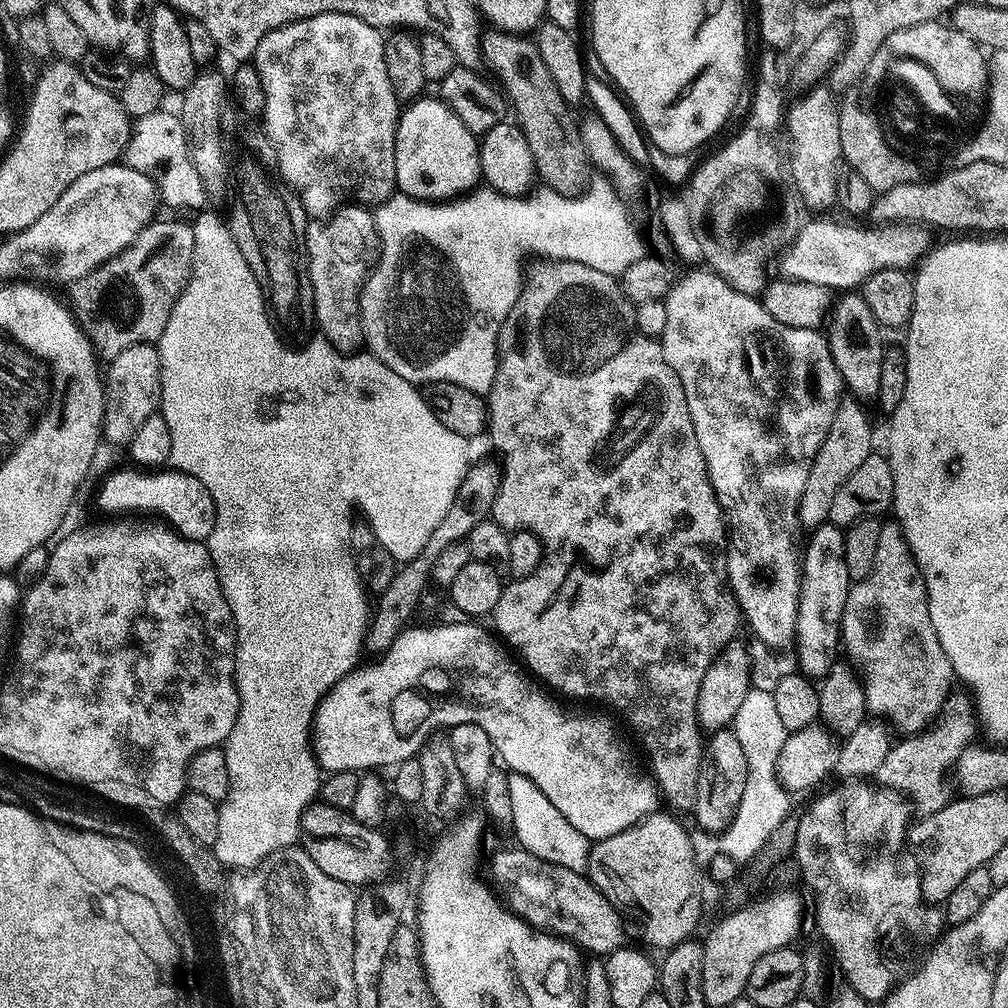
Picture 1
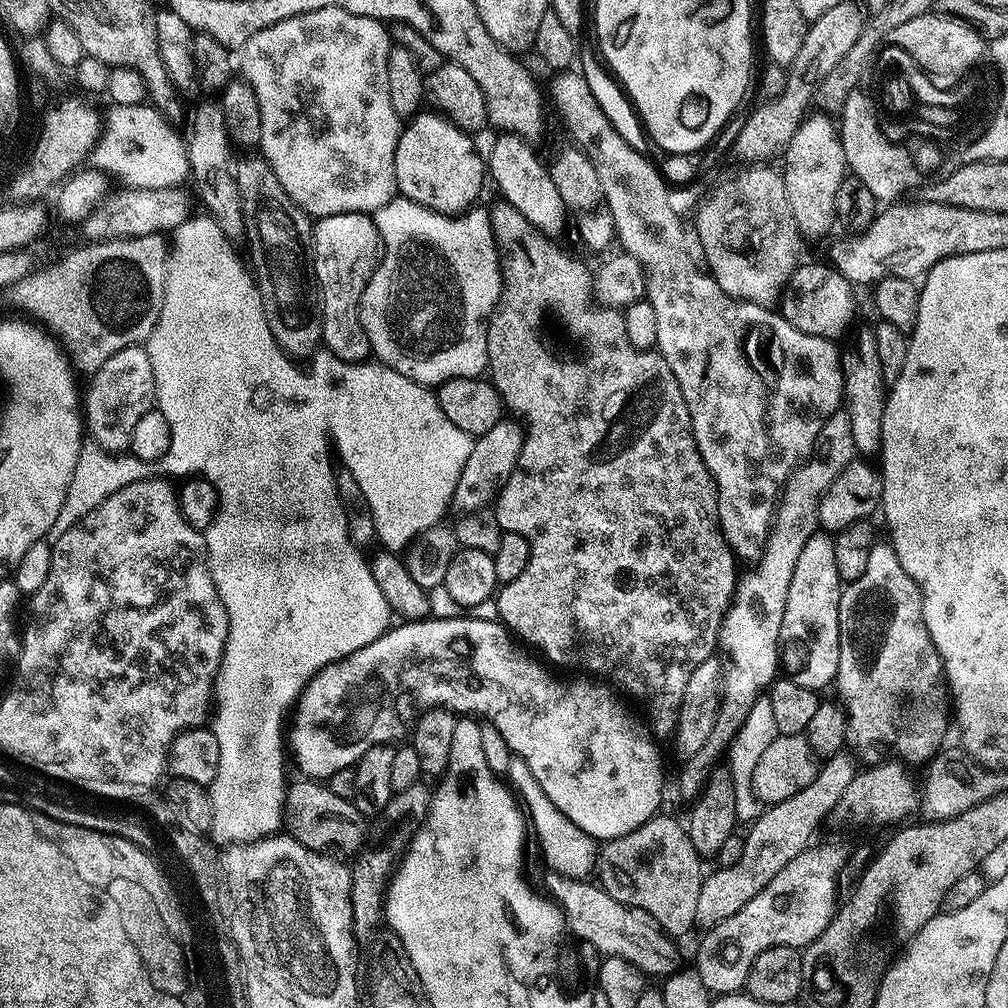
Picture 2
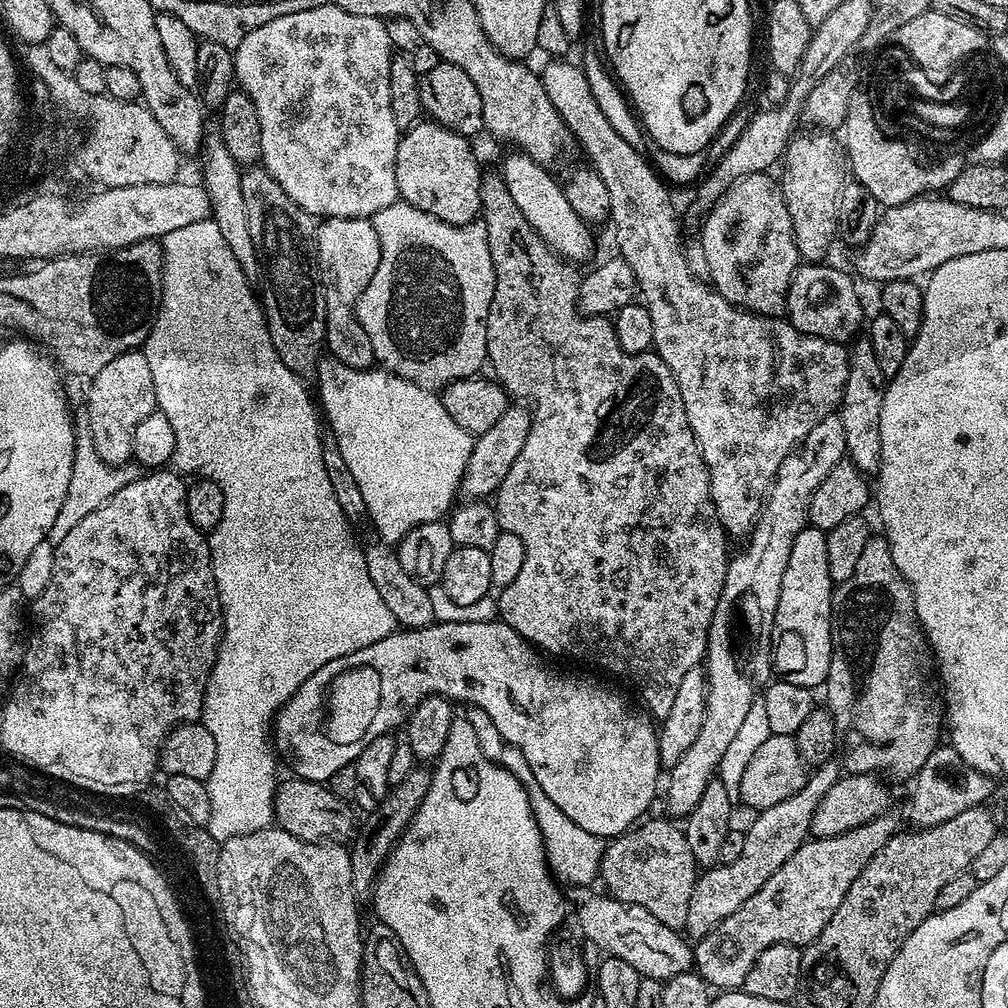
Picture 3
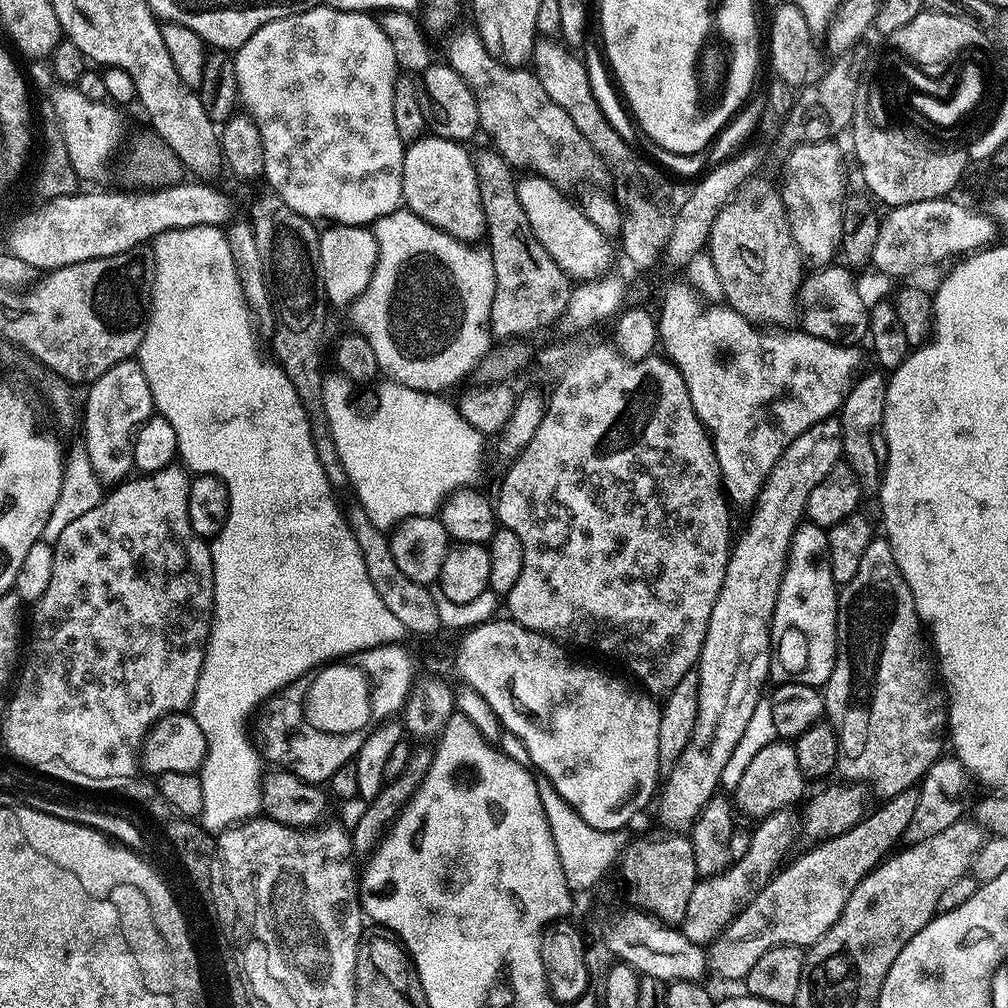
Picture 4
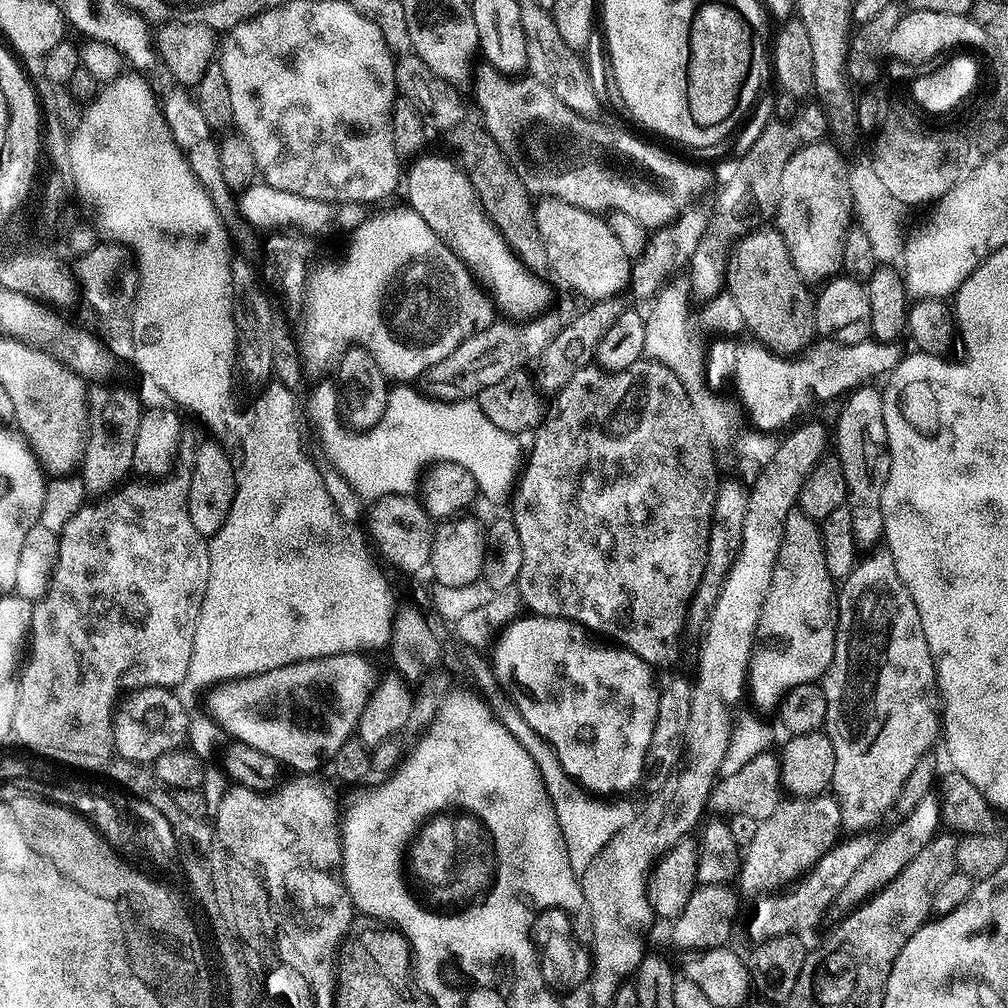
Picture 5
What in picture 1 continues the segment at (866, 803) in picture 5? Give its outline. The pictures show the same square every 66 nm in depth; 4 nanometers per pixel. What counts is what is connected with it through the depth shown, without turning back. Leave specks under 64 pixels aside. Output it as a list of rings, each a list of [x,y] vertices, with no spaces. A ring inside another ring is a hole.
[[[895,522],[881,523],[874,570],[870,570],[864,580],[857,580],[849,587],[840,623],[840,638],[843,651],[848,651],[847,659],[862,677],[864,702],[867,711],[876,715],[873,717],[883,718],[889,725],[897,724],[904,734],[915,734],[923,732],[940,715],[940,707],[954,688],[952,663],[946,658],[946,650],[942,650],[942,642],[938,642],[934,622],[930,622],[930,606],[922,574],[899,524]]]

